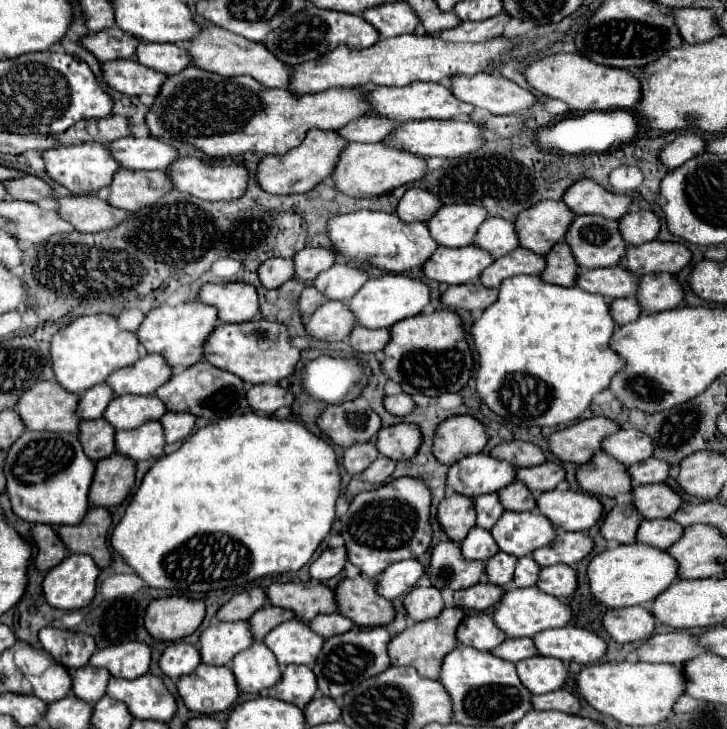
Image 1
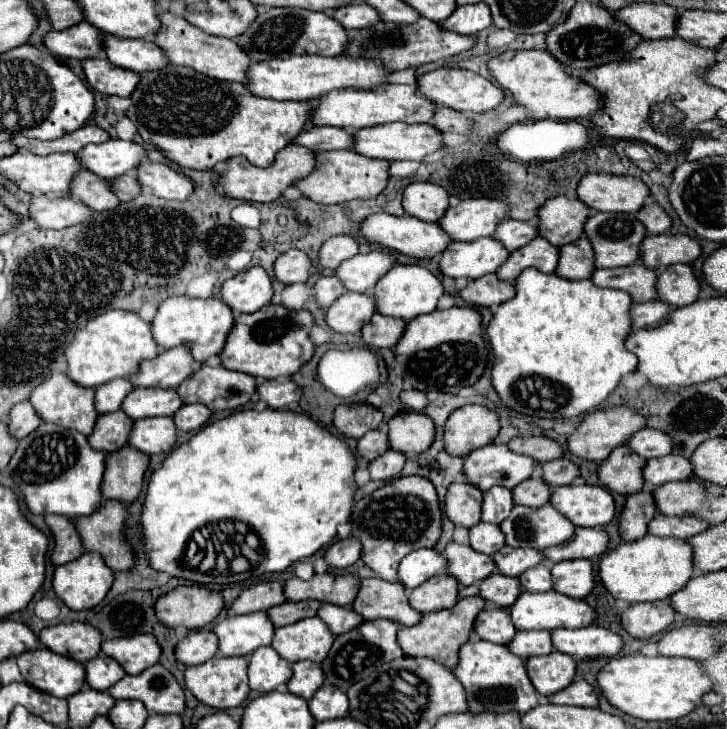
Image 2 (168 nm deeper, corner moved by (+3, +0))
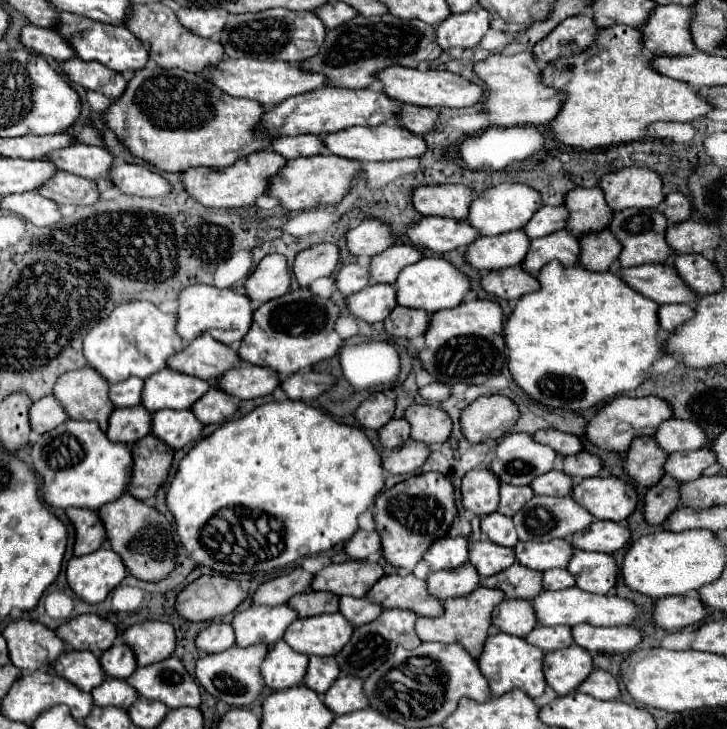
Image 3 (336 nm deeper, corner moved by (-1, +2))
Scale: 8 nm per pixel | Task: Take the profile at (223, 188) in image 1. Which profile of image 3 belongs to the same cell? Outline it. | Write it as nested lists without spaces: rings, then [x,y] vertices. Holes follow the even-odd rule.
[[[114,163],[108,179],[124,193],[136,197],[162,197],[170,193],[170,183],[156,171],[134,163]]]

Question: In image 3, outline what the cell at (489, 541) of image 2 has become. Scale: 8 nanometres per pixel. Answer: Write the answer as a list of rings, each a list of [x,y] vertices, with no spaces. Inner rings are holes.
[[[502,513],[484,515],[482,517],[482,533],[486,533],[490,537],[490,541],[504,545],[504,547],[514,547],[518,543],[512,517],[506,517]]]

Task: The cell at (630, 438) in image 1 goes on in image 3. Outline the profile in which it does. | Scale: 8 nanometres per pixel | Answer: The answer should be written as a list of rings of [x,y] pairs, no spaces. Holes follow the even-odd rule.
[[[668,419],[658,427],[656,441],[666,453],[674,453],[674,451],[702,449],[708,439],[704,437],[704,429],[700,429],[696,423],[682,419]]]

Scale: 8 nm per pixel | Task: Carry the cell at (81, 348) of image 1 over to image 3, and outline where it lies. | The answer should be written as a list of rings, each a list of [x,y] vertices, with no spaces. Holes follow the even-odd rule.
[[[150,301],[118,305],[84,339],[84,357],[108,383],[118,383],[132,375],[148,379],[152,373],[166,369],[168,359],[180,353],[180,349],[184,349],[184,341],[176,333],[176,315],[162,313]]]

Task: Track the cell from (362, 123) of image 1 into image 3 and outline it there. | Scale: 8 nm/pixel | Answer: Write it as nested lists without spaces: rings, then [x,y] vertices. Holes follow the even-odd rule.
[[[300,135],[300,137],[276,137],[272,141],[272,151],[280,153],[286,159],[296,159],[296,157],[310,157],[324,153],[324,145],[320,135]]]

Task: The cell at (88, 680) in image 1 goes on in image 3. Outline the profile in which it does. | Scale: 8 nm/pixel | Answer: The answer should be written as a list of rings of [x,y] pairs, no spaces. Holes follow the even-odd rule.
[[[120,637],[116,639],[112,649],[106,649],[100,657],[100,663],[106,671],[106,675],[110,677],[120,677],[126,679],[130,677],[130,673],[138,667],[136,665],[136,655],[132,653],[132,649],[128,645],[124,645]]]

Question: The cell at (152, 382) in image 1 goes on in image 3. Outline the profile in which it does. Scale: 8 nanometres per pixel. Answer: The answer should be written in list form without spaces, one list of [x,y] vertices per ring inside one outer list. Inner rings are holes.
[[[204,333],[198,339],[194,339],[190,345],[186,345],[184,351],[176,353],[176,357],[170,359],[168,367],[180,373],[188,373],[188,375],[206,379],[206,381],[216,381],[228,369],[236,367],[238,361],[240,361],[240,355],[236,349]]]

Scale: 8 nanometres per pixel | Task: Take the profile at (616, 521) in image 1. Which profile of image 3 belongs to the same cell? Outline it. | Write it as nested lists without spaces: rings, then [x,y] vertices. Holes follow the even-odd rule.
[[[664,475],[658,485],[650,487],[644,501],[644,517],[652,525],[660,525],[680,505],[680,485],[674,477]]]

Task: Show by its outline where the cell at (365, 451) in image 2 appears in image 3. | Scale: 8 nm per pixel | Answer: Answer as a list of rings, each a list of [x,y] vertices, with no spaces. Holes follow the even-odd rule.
[[[392,419],[380,429],[380,443],[384,449],[400,447],[410,437],[410,425],[406,419]]]

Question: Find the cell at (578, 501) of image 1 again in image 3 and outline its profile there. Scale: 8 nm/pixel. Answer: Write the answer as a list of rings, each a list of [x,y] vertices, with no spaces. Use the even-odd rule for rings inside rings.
[[[590,477],[574,485],[572,497],[588,509],[595,520],[621,522],[638,507],[638,495],[632,479]]]

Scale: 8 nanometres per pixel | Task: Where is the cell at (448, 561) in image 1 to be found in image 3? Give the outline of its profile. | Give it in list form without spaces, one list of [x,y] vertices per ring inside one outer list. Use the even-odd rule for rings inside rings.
[[[476,541],[470,543],[468,561],[478,569],[482,577],[490,577],[508,569],[516,561],[516,557],[514,557],[514,549],[510,547],[502,547],[492,541]]]

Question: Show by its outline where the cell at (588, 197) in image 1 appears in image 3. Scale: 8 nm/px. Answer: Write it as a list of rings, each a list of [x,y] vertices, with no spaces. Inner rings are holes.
[[[626,167],[616,173],[608,173],[600,179],[598,187],[606,195],[606,203],[614,211],[622,211],[626,207],[658,207],[664,201],[662,179],[652,169]]]

